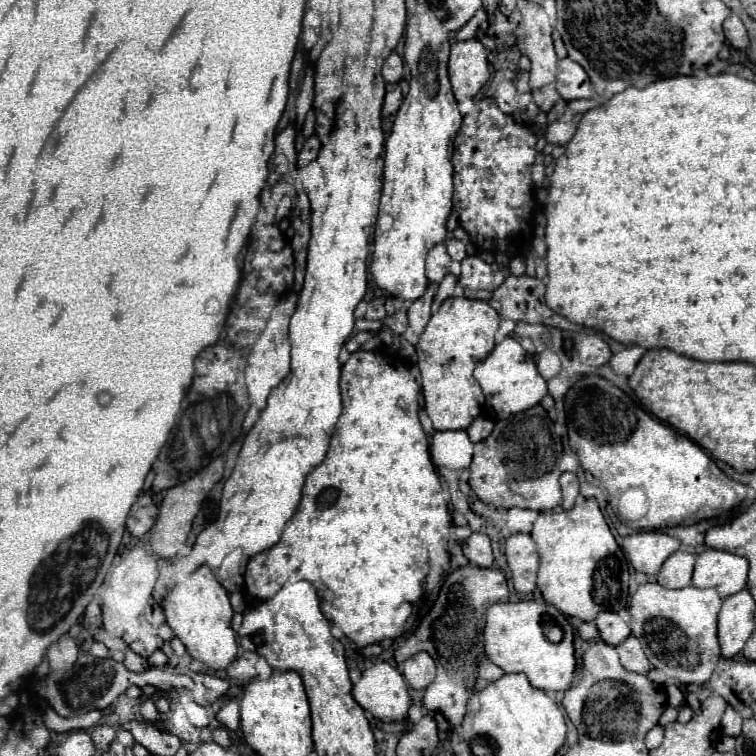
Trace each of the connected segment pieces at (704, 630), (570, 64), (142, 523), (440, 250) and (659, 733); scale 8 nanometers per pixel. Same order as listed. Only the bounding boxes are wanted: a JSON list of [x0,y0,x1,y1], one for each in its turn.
[[630,583,720,683],[558,59,596,101],[126,505,158,537],[426,243,450,283],[645,725,664,750]]

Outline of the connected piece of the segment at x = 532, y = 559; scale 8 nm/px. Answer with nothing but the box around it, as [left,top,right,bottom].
[506,533,538,593]

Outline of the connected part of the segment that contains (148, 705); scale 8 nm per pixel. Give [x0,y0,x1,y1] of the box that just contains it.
[140,697,160,725]

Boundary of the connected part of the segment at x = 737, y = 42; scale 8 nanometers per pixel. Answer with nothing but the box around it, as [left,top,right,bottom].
[722,13,748,51]

